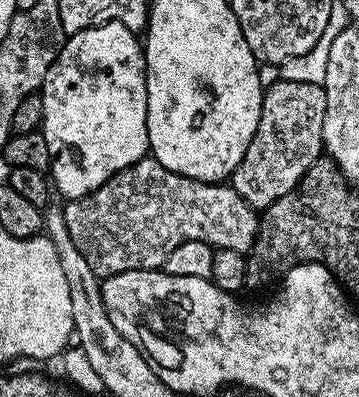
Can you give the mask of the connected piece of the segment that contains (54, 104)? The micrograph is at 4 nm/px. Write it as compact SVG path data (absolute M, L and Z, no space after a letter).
M111 21L95 25L89 29L83 29L77 33L71 34L65 40L60 53L56 57L56 62L50 67L46 75L40 93L42 99L42 111L44 119L42 132L49 145L49 155L51 157L50 181L58 192L64 196L64 199L73 197L85 197L88 193L93 193L102 183L106 183L115 173L121 173L124 169L129 169L134 163L138 163L142 158L149 156L148 132L146 131L146 63L144 62L144 46L141 38L130 27L126 27L121 21Z

